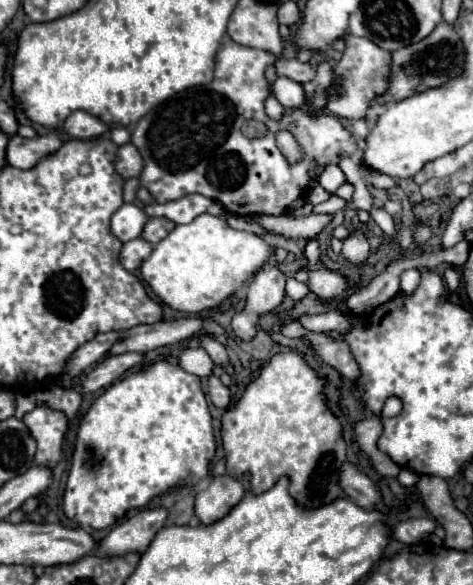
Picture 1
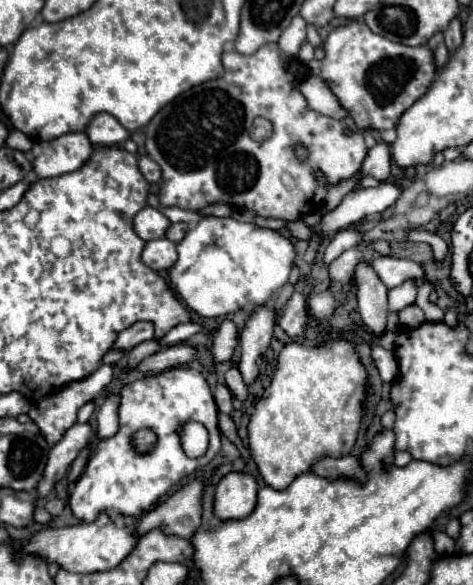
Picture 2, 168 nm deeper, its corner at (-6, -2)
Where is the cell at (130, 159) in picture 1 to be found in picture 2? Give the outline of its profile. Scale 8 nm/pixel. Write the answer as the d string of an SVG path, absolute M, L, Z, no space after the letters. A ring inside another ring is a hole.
M138 156L138 168L142 172L142 176L150 182L158 182L160 180L160 166L148 158L148 156Z

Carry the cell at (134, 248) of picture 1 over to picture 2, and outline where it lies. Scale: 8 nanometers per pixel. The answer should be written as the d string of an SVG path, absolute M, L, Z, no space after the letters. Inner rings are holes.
M166 238L150 240L150 242L146 242L146 246L142 250L142 262L156 272L168 270L176 262L176 258L178 258L176 244Z

